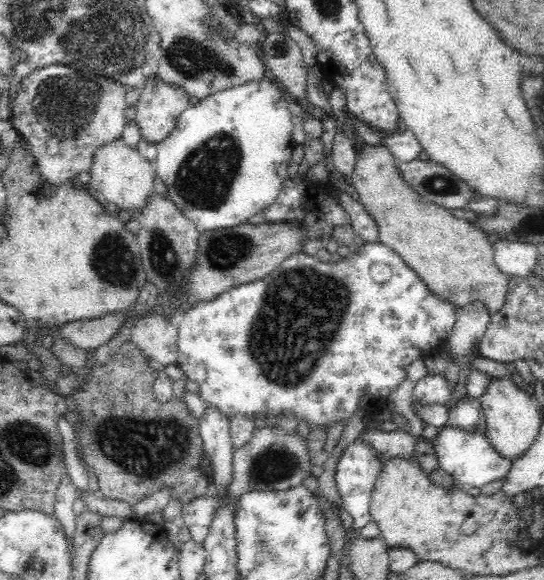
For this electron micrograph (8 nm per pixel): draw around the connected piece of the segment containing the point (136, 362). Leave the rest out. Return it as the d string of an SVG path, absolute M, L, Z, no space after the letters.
M129 340L120 346L105 366L95 364L94 368L89 370L89 375L83 379L84 385L73 394L82 412L75 441L78 441L77 446L82 446L84 462L94 468L101 496L135 505L160 490L162 486L171 486L171 496L179 498L182 504L188 504L192 498L198 498L210 490L210 484L200 472L200 461L204 452L199 422L182 401L172 398L168 404L162 406L156 403L153 384L158 377L158 371L150 367L149 361Z

